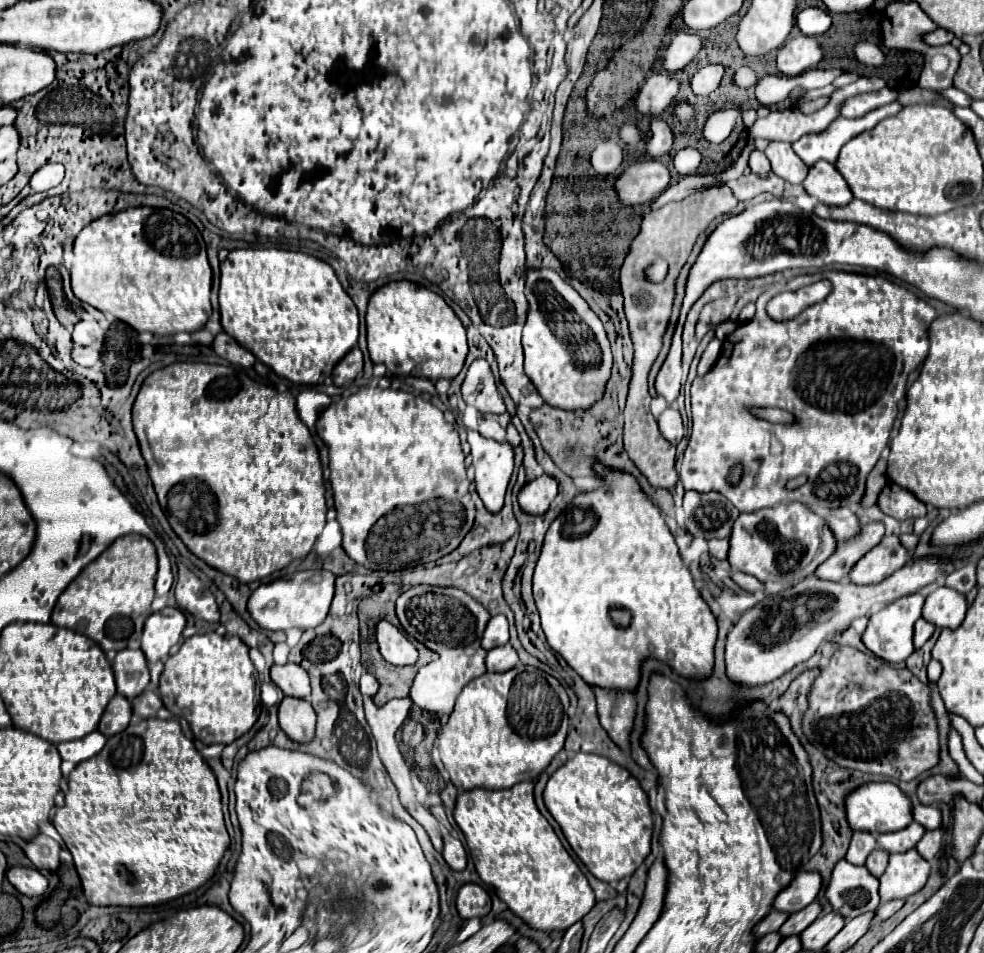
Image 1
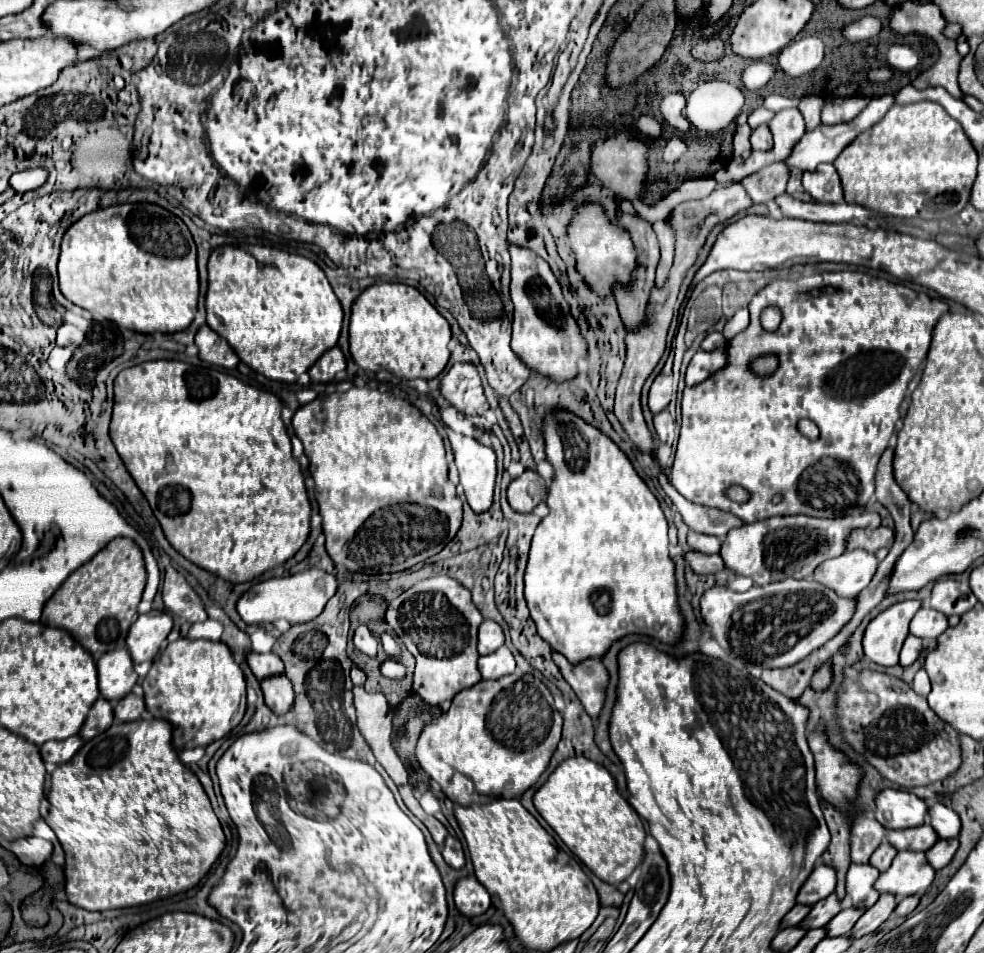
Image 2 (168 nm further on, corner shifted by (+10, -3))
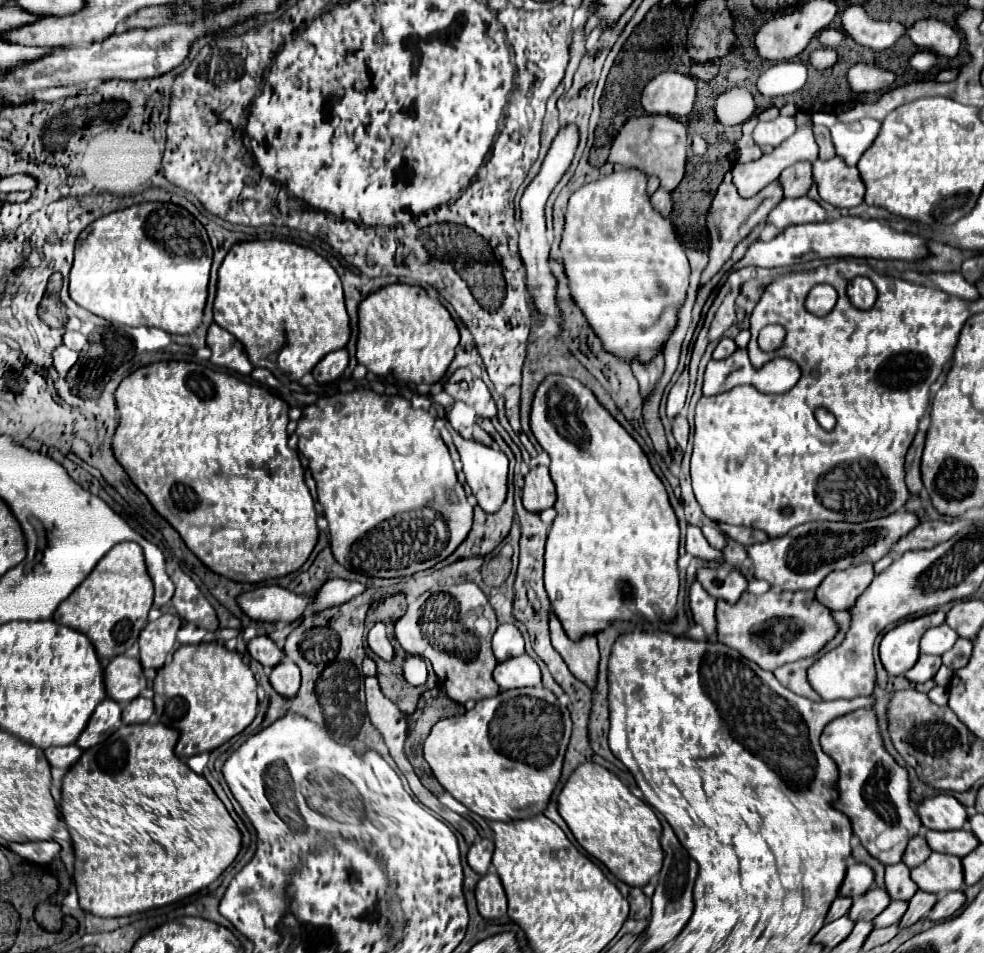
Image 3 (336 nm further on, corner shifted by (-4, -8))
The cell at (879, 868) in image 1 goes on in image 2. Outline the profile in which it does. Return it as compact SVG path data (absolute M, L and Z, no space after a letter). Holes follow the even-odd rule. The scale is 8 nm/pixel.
M881 843L875 851L873 851L873 855L871 855L871 859L869 859L869 865L873 865L873 867L877 867L877 871L887 871L889 869L889 863L893 861L893 855L895 855L897 851L893 849L893 847L889 847L889 843Z

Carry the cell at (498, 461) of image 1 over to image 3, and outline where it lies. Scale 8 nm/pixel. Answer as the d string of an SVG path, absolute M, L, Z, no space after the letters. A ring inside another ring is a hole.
M451 430L451 436L453 436L453 444L461 456L461 464L463 464L467 484L471 486L473 496L477 498L477 504L485 512L497 512L505 500L505 494L507 494L507 456L499 450L493 450L493 448L481 444L481 442L465 440L455 430Z

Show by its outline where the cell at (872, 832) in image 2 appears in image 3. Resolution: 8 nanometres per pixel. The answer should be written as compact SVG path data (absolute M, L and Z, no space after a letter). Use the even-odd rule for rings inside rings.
M859 708L831 720L821 734L821 748L839 766L839 800L835 806L849 816L853 834L883 864L901 862L907 842L921 832L923 824L917 814L917 804L911 800L909 772L885 750L875 710Z

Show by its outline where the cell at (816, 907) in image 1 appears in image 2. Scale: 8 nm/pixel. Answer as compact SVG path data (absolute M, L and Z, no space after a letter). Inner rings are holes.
M829 895L821 901L817 901L811 911L807 913L807 917L797 925L801 929L809 929L809 927L823 927L833 915L837 915L837 909L839 909L841 901L835 897L835 895Z

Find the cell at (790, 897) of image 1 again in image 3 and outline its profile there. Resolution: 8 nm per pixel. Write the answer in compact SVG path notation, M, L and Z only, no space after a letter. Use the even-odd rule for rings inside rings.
M851 864L847 868L847 876L843 880L843 888L841 888L841 896L849 896L849 898L859 898L863 896L871 884L875 880L875 872L871 870L871 866L867 864Z

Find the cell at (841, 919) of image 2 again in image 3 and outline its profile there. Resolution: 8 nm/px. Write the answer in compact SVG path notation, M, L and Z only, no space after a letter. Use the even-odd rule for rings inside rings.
M903 900L891 902L889 908L883 910L883 912L873 920L873 922L875 922L875 928L883 928L883 926L891 926L891 924L901 922L905 910L907 910L907 902L903 902Z

